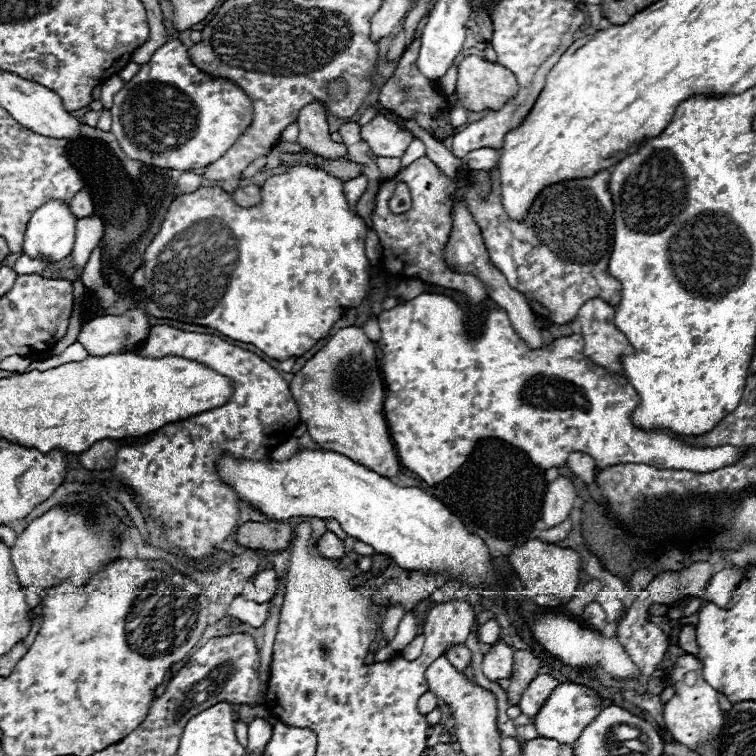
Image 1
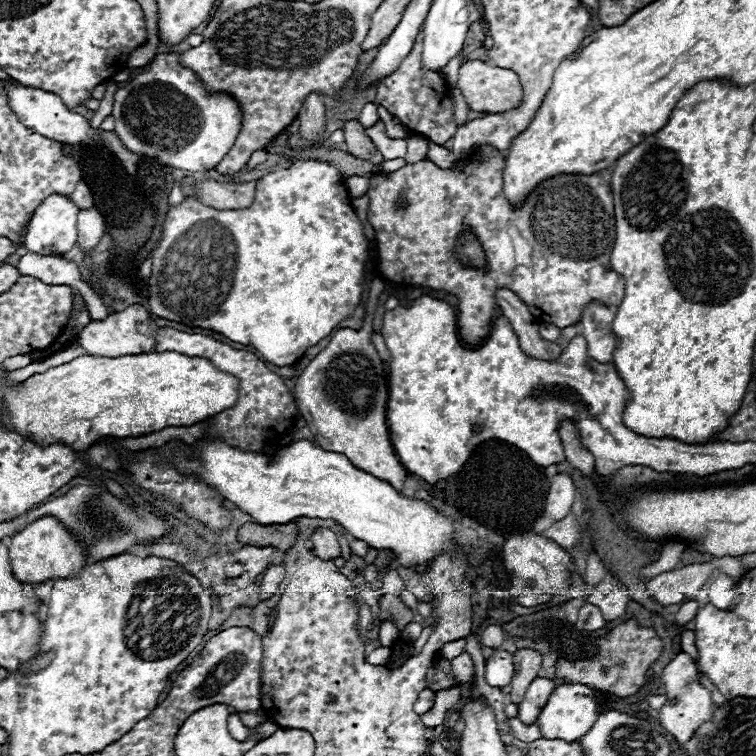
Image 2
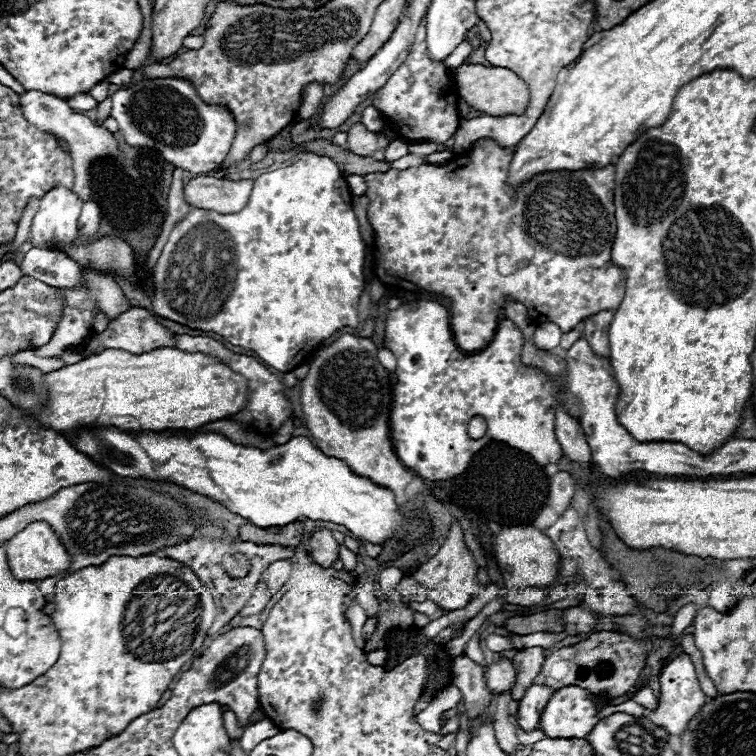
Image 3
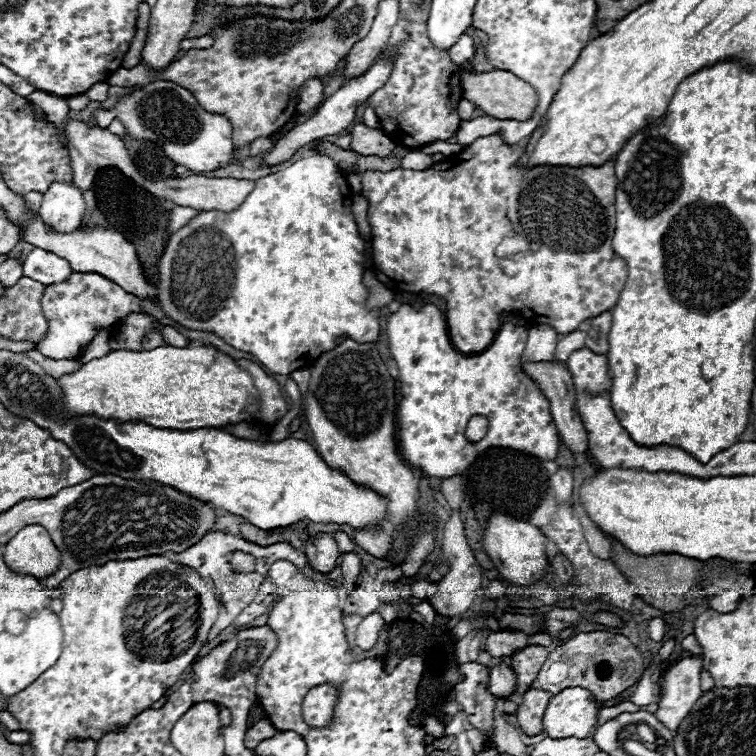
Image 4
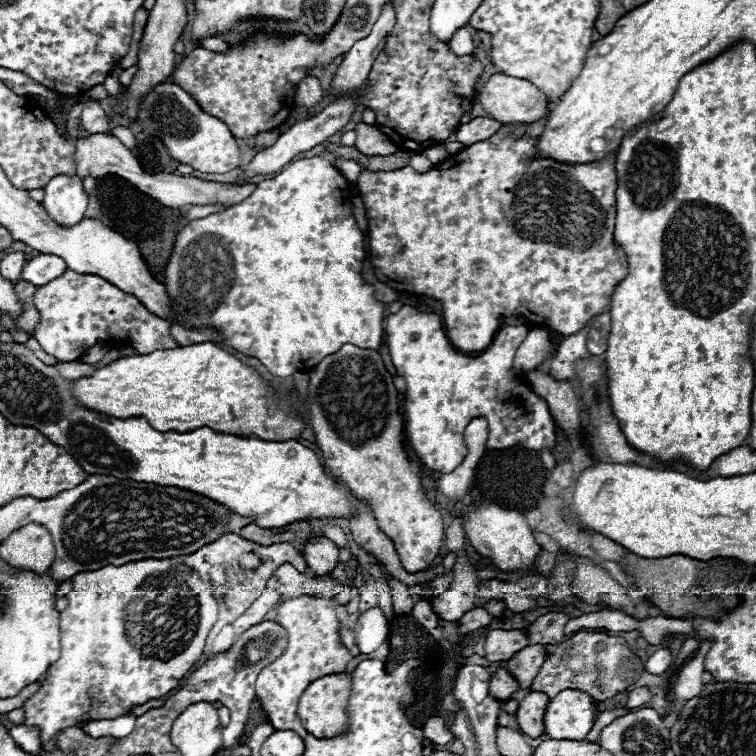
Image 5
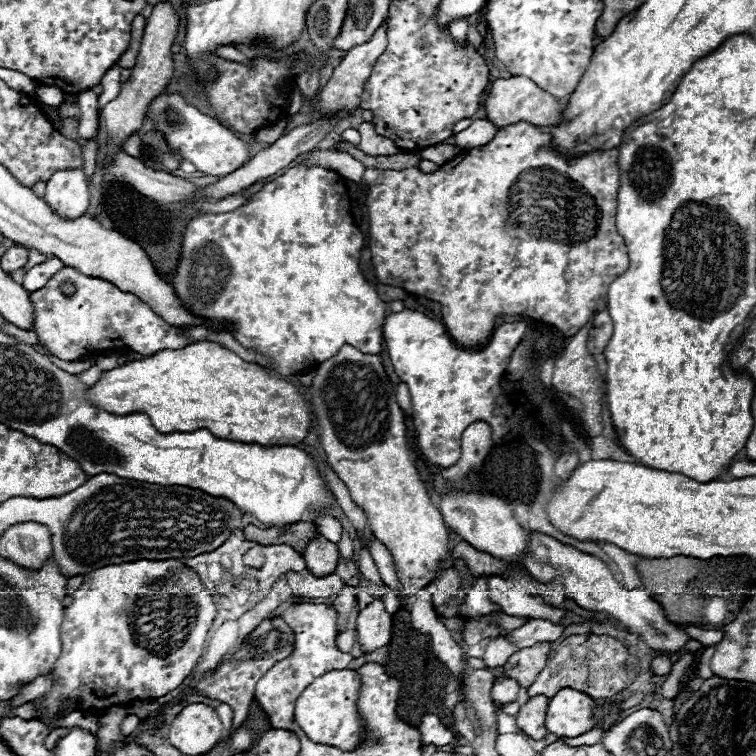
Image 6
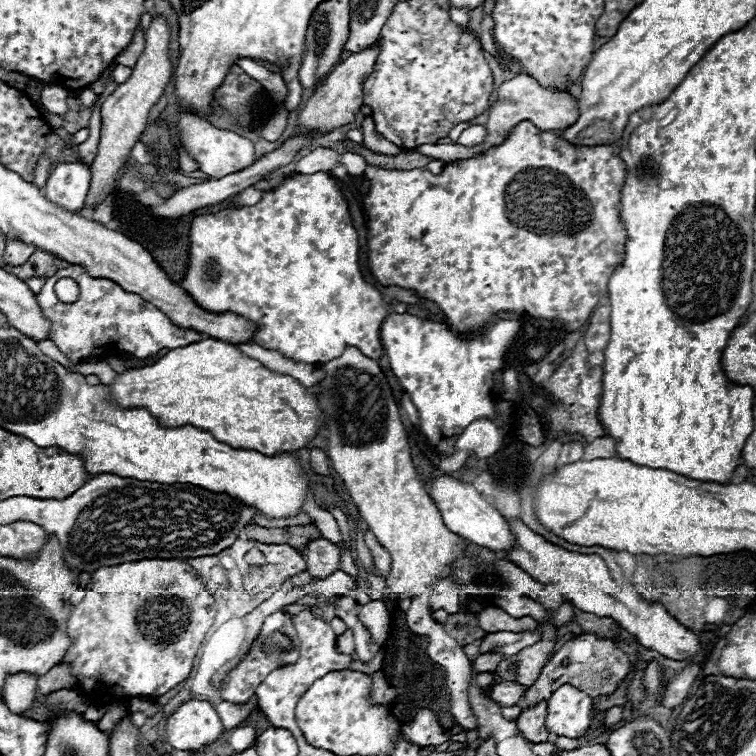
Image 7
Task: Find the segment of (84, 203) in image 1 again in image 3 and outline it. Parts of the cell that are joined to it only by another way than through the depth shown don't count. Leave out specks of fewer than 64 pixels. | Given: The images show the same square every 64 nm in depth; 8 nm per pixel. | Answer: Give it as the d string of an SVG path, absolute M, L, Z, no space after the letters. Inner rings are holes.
M28 90L28 92L22 92L18 94L18 104L20 104L20 110L24 114L24 118L34 124L36 128L40 128L42 132L50 132L54 134L56 138L62 138L66 144L68 144L68 150L70 150L70 156L74 160L74 188L72 192L76 192L76 196L82 200L82 202L88 202L90 200L90 182L88 182L88 168L94 160L98 158L104 158L104 156L114 156L120 160L120 146L118 142L112 138L112 134L102 128L102 126L96 126L88 116L82 116L82 114L76 114L66 100L54 96L54 94L46 94L46 92L40 92L40 90Z

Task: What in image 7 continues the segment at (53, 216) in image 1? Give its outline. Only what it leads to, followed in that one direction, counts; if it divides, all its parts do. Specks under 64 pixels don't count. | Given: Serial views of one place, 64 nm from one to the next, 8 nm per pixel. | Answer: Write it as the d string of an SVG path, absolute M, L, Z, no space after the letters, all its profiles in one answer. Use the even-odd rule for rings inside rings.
M82 162L58 164L48 176L44 196L68 212L84 208L90 190L90 170Z

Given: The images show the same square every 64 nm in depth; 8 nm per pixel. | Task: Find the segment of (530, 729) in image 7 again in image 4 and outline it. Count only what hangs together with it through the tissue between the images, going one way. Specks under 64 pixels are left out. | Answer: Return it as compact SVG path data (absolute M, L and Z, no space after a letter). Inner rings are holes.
M530 688L524 694L522 704L516 710L516 718L518 718L520 728L528 736L542 732L542 716L544 716L544 710L546 710L550 698L552 698L550 692L544 692L544 690L538 690L538 688Z

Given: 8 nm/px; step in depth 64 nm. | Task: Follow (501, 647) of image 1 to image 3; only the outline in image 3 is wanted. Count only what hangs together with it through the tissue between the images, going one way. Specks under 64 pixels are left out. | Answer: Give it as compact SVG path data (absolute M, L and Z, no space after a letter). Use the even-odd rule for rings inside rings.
M504 656L494 660L486 670L486 684L492 692L498 692L498 694L510 690L514 684L514 678L516 678L516 670L512 662Z

